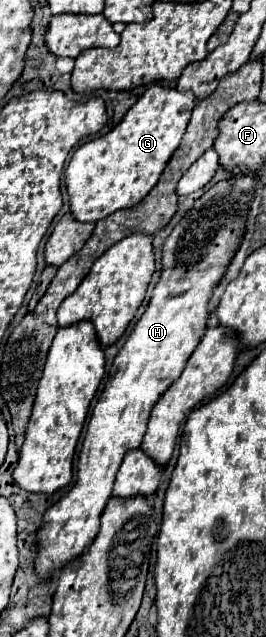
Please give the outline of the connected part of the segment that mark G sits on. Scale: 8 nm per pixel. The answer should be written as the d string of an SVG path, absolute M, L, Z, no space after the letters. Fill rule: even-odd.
M153 84L111 132L81 144L65 172L73 216L81 222L97 222L115 210L135 206L147 196L179 146L193 106L193 92L179 92L175 88Z

